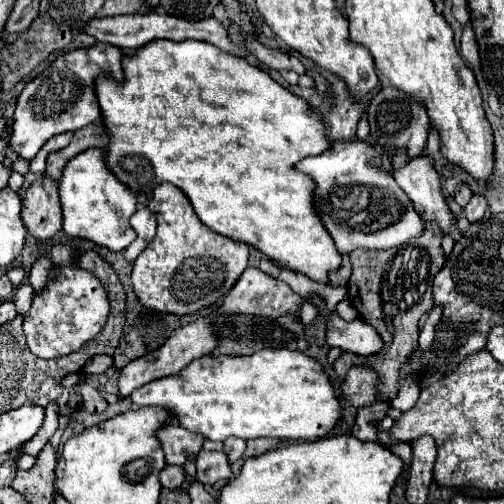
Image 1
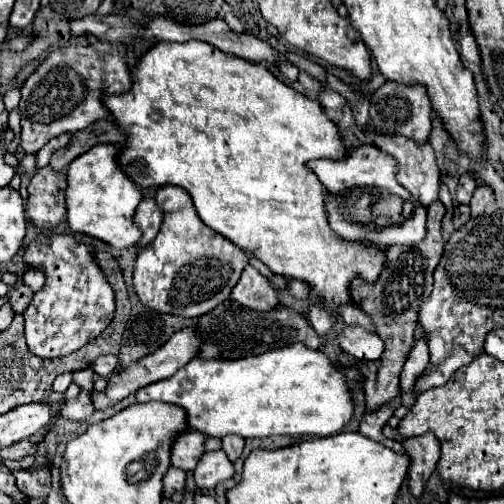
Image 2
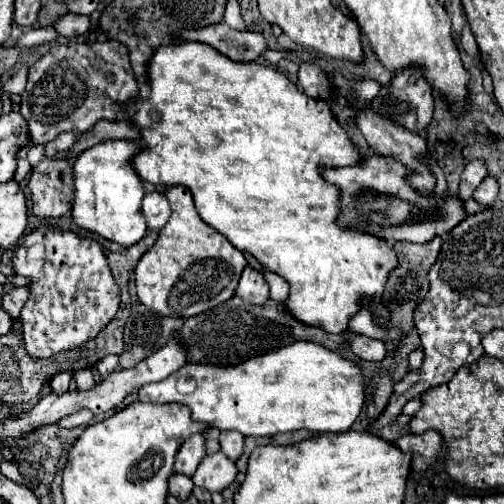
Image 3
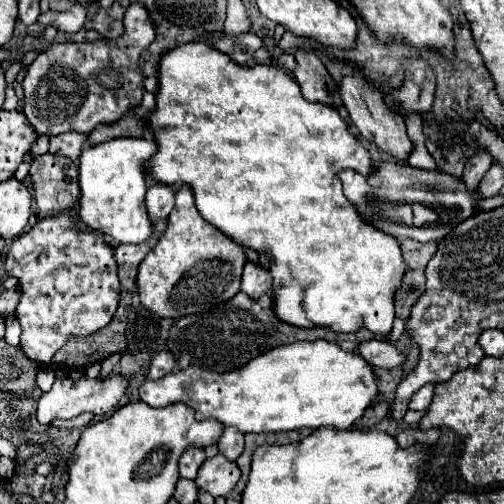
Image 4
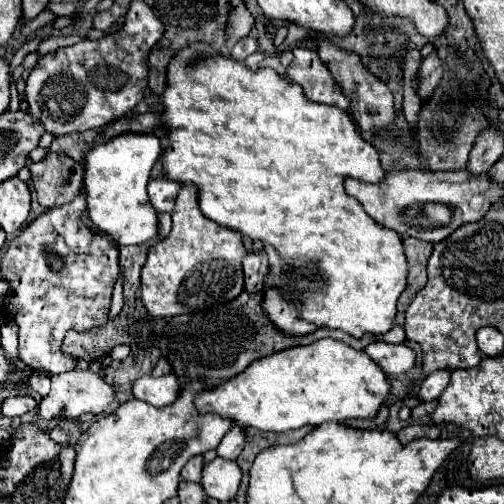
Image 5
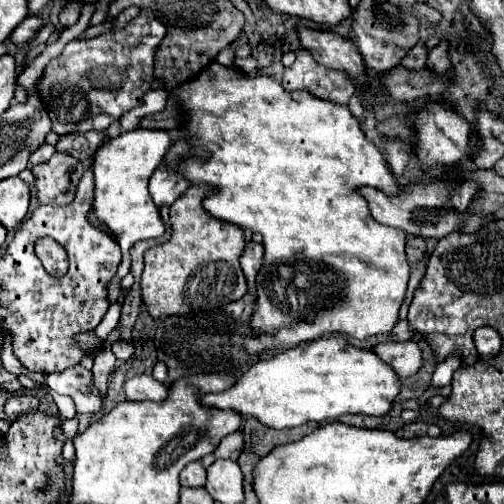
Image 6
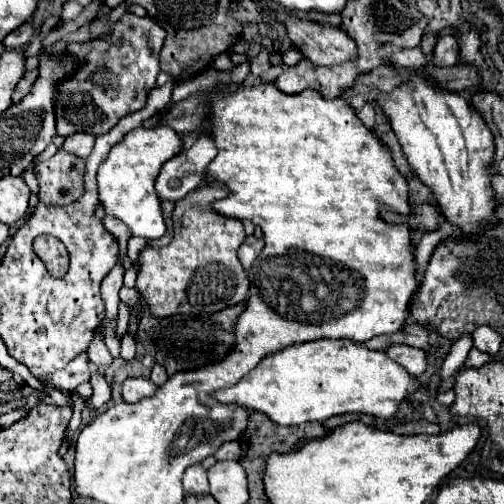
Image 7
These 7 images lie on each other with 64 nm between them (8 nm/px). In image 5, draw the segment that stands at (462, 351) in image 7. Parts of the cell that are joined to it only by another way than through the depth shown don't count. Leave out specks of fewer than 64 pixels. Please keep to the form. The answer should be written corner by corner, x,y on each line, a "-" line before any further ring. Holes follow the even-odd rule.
450,370
432,372
420,388
420,400
426,402
426,400
432,400
432,398
438,398
442,394
442,390
448,386
448,382
450,382

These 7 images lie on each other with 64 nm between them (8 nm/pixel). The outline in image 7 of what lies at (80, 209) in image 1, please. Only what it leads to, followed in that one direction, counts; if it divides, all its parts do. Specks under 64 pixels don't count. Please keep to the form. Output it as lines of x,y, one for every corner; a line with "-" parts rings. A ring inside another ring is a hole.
156,126
152,130
146,128
134,128
132,132
128,132
124,136
124,140
120,144
116,144
108,158
100,164
98,168
98,192
100,192
100,202
106,210
106,214
116,216
118,220
122,220
130,230
132,236
142,236
148,240
158,240
166,234
166,224
164,224
164,216
162,216
162,202
156,196
156,176
160,174
160,168
164,166
164,162
168,162
172,156
176,156
182,150
182,138
168,126

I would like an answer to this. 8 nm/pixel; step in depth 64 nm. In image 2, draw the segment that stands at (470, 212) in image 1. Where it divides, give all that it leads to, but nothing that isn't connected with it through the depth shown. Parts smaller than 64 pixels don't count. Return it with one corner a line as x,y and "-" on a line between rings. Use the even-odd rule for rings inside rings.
480,184
470,200
470,206
472,206
472,216
478,216
478,214
484,214
488,202
494,202
494,192
488,184

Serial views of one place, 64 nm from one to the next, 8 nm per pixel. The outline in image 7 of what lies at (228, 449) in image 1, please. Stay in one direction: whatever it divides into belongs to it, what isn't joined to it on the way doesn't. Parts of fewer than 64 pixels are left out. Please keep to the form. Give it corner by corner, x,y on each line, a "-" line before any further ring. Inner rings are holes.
226,442
220,446
220,450
214,454
218,462
222,460
238,460
240,458
240,444
238,442

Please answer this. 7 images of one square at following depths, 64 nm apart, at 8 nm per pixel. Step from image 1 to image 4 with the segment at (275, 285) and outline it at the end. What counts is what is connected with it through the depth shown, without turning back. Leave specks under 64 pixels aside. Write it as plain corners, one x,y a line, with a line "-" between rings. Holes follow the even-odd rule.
246,262
242,274
242,290
250,294
254,300
272,288
272,276
266,268
260,268
254,262

